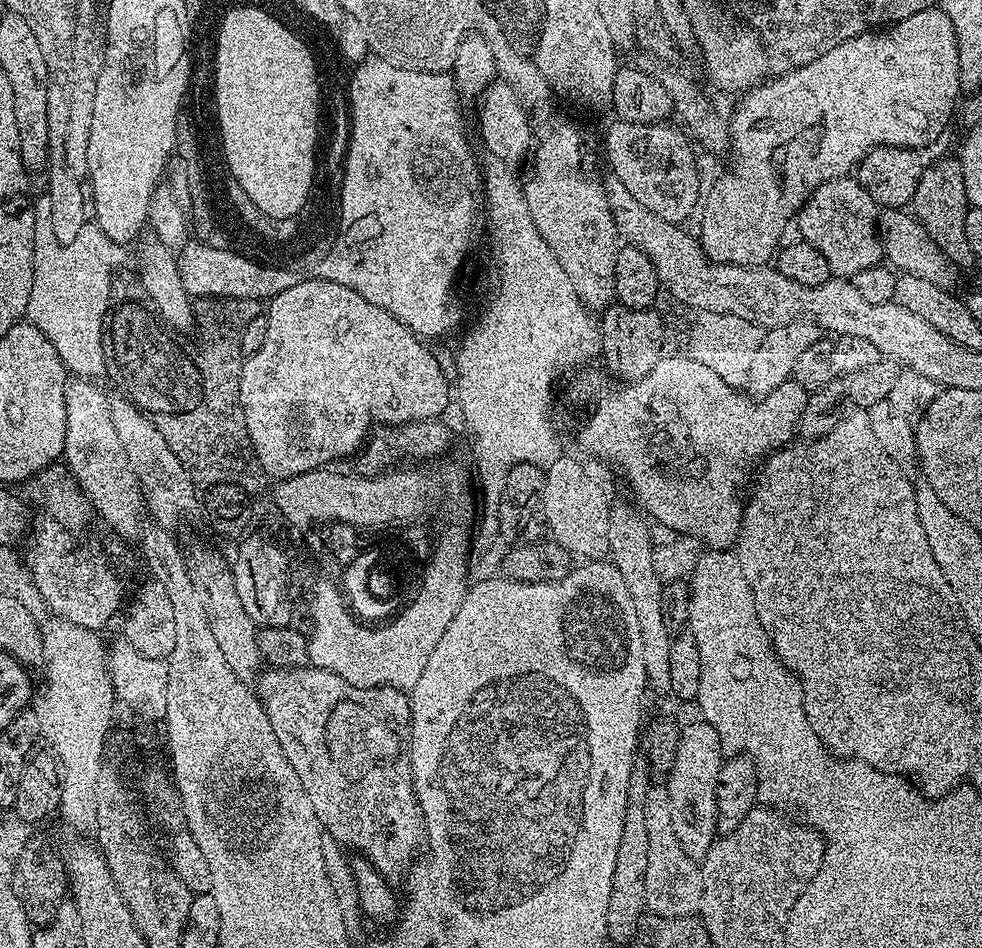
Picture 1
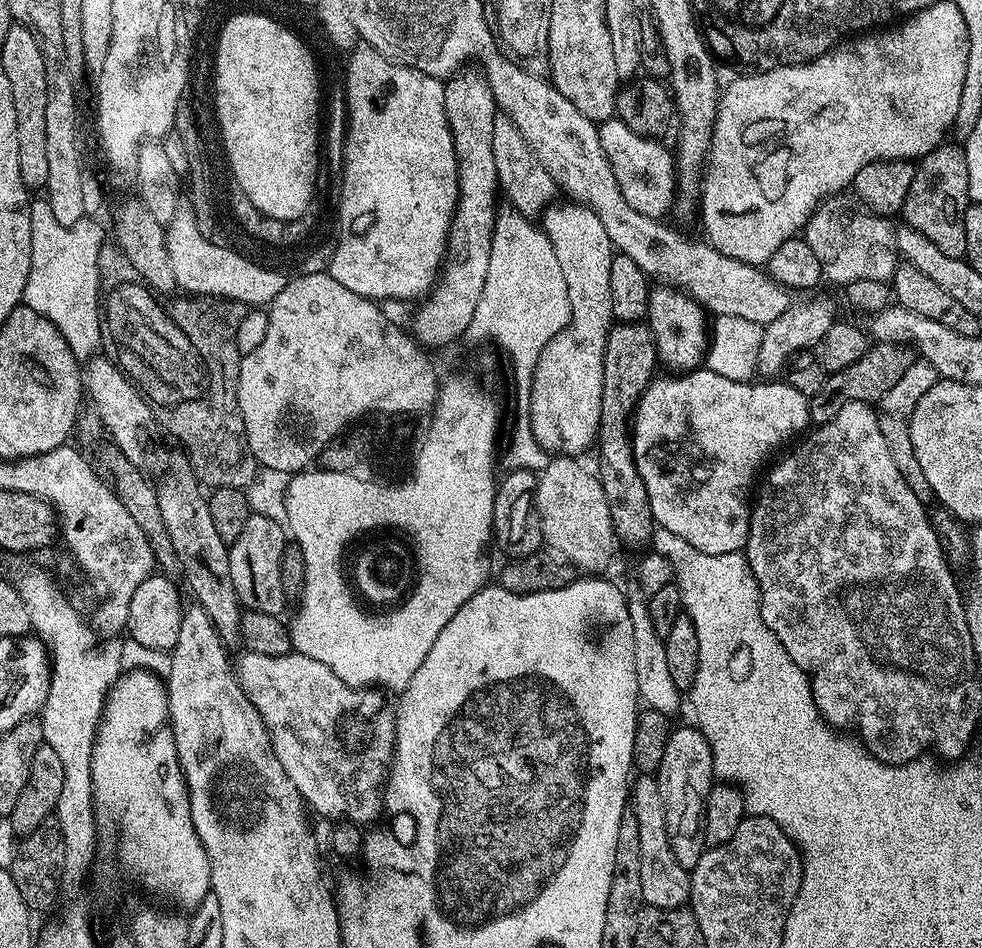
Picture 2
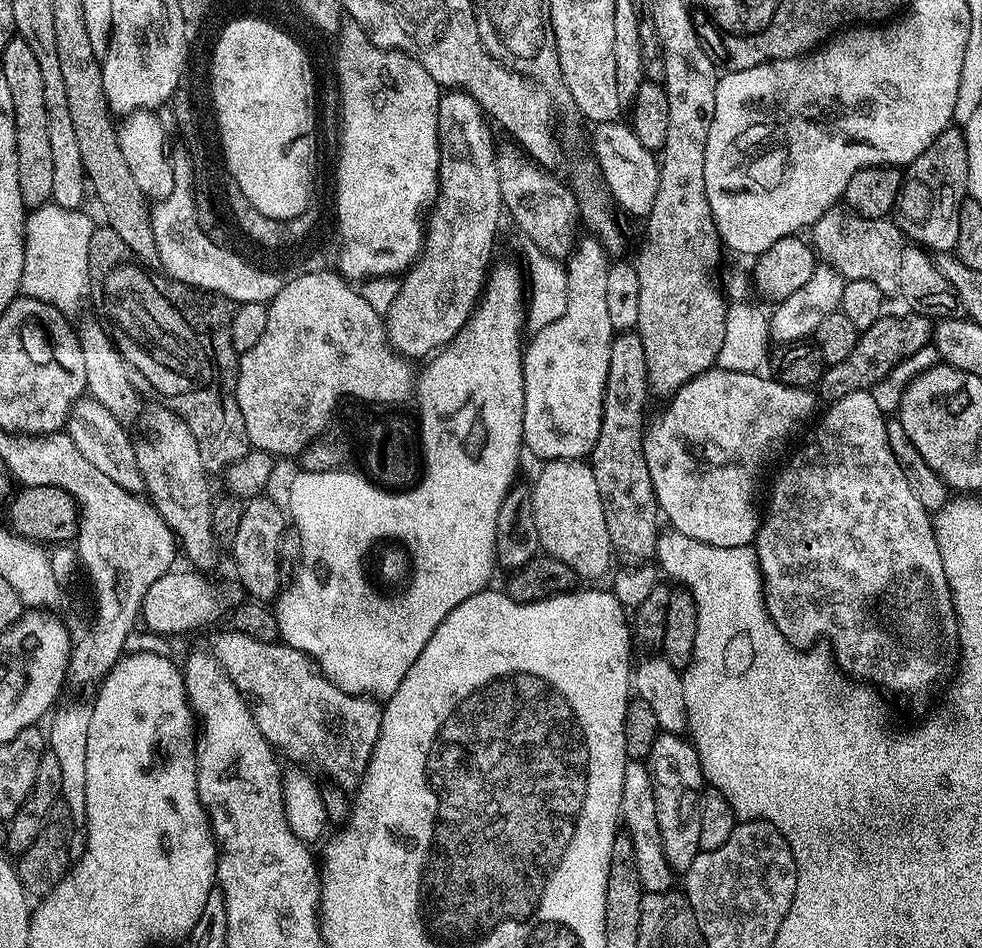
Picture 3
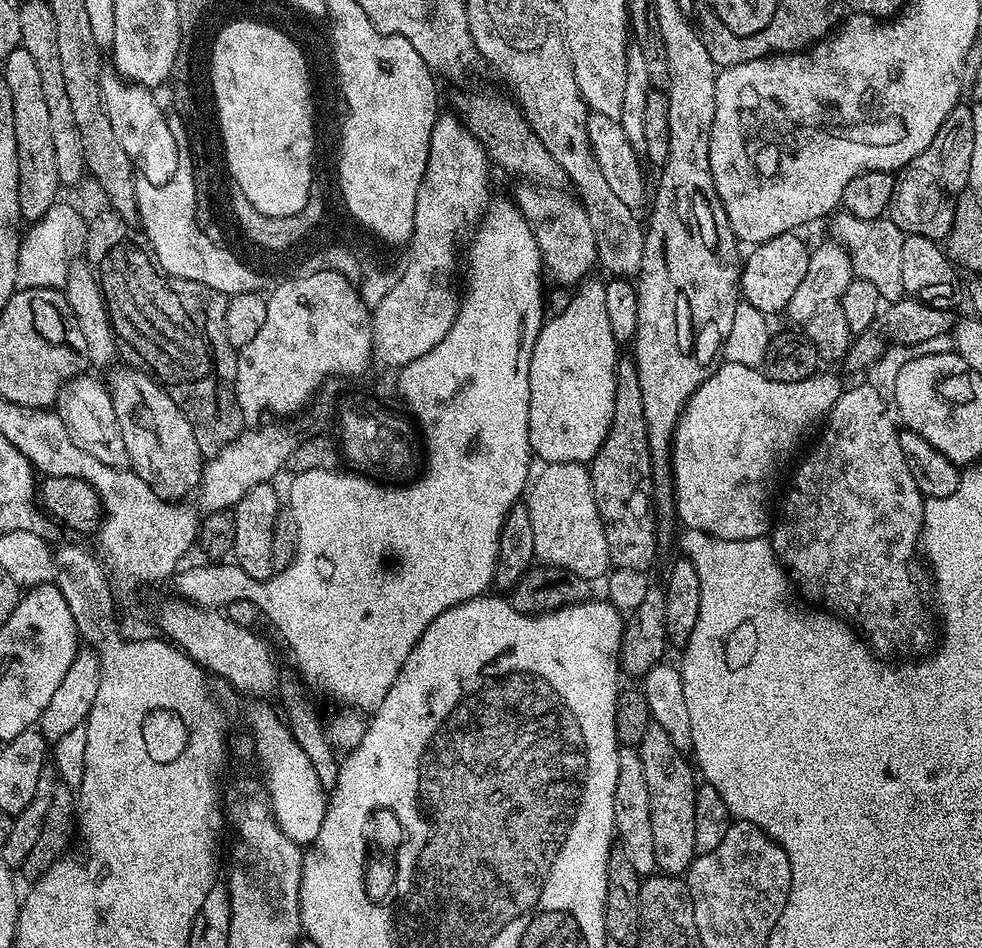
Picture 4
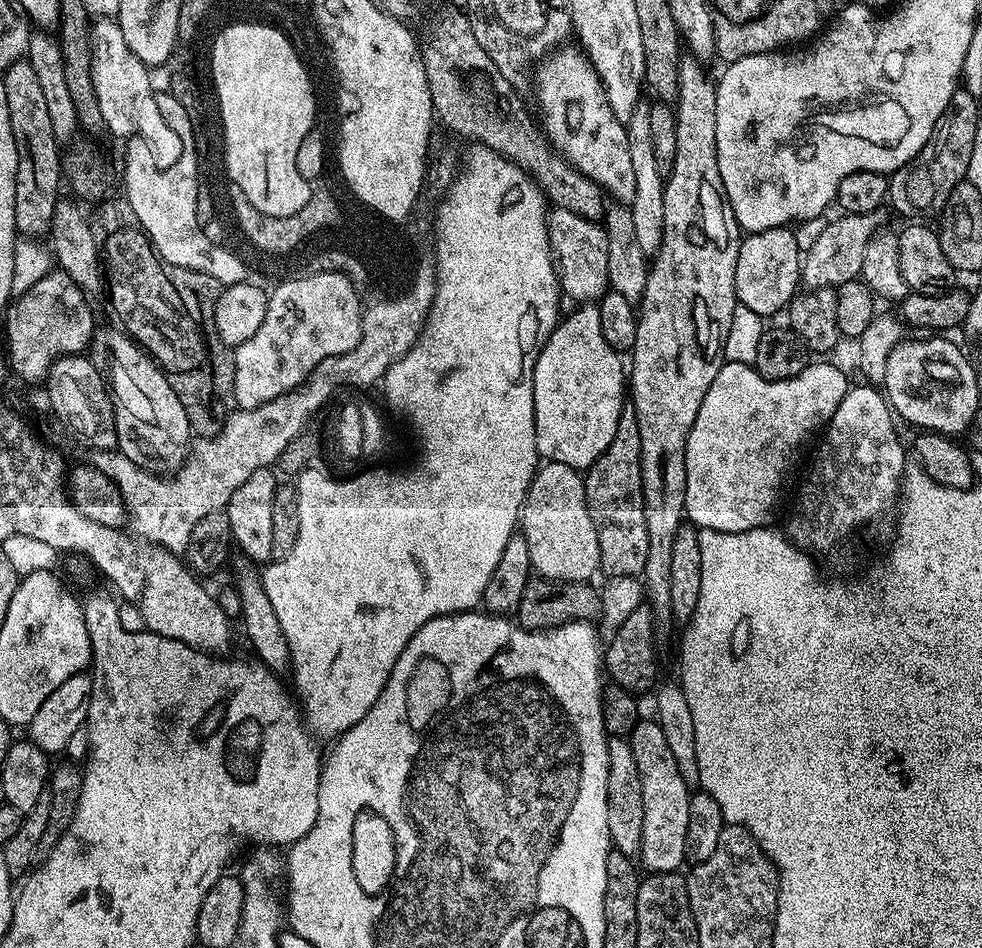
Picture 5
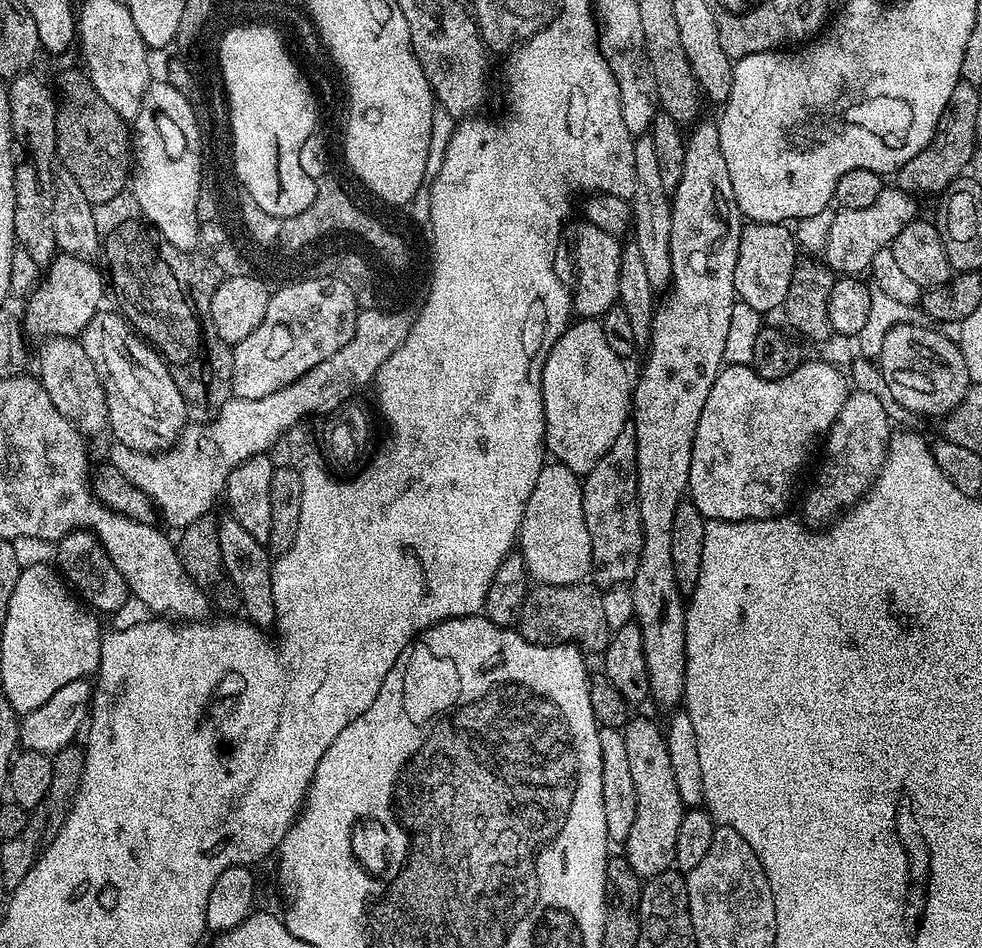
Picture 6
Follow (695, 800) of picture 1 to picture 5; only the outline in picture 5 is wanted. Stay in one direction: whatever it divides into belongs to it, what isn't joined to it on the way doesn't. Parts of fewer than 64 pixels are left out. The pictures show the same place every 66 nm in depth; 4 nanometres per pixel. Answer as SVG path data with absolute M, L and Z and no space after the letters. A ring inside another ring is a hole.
M641 718L630 737L634 762L638 762L638 778L642 778L642 838L639 863L648 867L649 873L674 872L685 863L686 826L690 815L690 785L678 771L666 738L655 719Z

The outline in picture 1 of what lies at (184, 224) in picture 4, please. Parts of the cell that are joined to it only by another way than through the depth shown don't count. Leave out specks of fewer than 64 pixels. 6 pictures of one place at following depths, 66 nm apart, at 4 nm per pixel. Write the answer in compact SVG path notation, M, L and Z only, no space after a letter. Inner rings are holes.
M189 242L184 245L178 256L178 267L189 296L229 296L268 302L273 296L282 294L282 290L290 290L292 276L284 276L284 272L264 272L264 268L256 268L256 264L248 264L248 260L236 260L236 254L228 256L231 250L231 247L217 248L208 242Z

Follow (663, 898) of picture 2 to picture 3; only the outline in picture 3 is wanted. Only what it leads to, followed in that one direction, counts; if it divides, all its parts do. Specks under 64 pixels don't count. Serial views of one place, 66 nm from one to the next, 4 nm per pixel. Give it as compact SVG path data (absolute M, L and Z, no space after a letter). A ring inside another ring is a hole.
M629 762L626 766L626 778L622 782L622 806L620 807L623 827L626 835L632 840L632 856L636 859L636 869L640 887L644 892L667 892L673 887L674 871L666 862L666 850L662 850L662 834L658 830L658 810L652 789L652 775L648 772L647 763Z

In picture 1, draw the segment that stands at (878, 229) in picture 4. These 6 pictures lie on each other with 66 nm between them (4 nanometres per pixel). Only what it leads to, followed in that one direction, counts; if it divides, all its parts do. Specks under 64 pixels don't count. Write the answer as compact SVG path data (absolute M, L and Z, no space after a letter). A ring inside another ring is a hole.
M851 175L840 176L837 180L818 186L809 196L804 207L798 213L800 232L803 243L814 246L822 258L826 258L826 266L830 266L833 277L851 278L861 270L870 270L875 264L881 263L882 245L878 235L878 206L866 194L866 190Z

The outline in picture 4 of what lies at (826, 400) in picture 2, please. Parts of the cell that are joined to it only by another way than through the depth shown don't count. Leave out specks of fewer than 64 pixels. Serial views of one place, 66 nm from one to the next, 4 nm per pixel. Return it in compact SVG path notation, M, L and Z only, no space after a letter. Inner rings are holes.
M905 298L881 307L880 313L870 322L870 326L855 337L849 346L848 353L842 361L842 367L848 372L856 372L859 368L867 369L885 355L888 344L931 344L939 341L939 336L951 333L954 328L954 316L951 311L938 308L935 304L926 304L915 298Z

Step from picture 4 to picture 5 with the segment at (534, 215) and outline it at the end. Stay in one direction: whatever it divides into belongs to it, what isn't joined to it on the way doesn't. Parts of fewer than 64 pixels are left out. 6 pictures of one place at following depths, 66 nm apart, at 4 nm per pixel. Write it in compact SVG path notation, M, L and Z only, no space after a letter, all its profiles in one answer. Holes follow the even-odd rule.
M553 207L548 214L548 241L552 258L558 269L563 295L575 302L596 302L608 287L608 239L603 227L595 220L587 220L565 208Z

